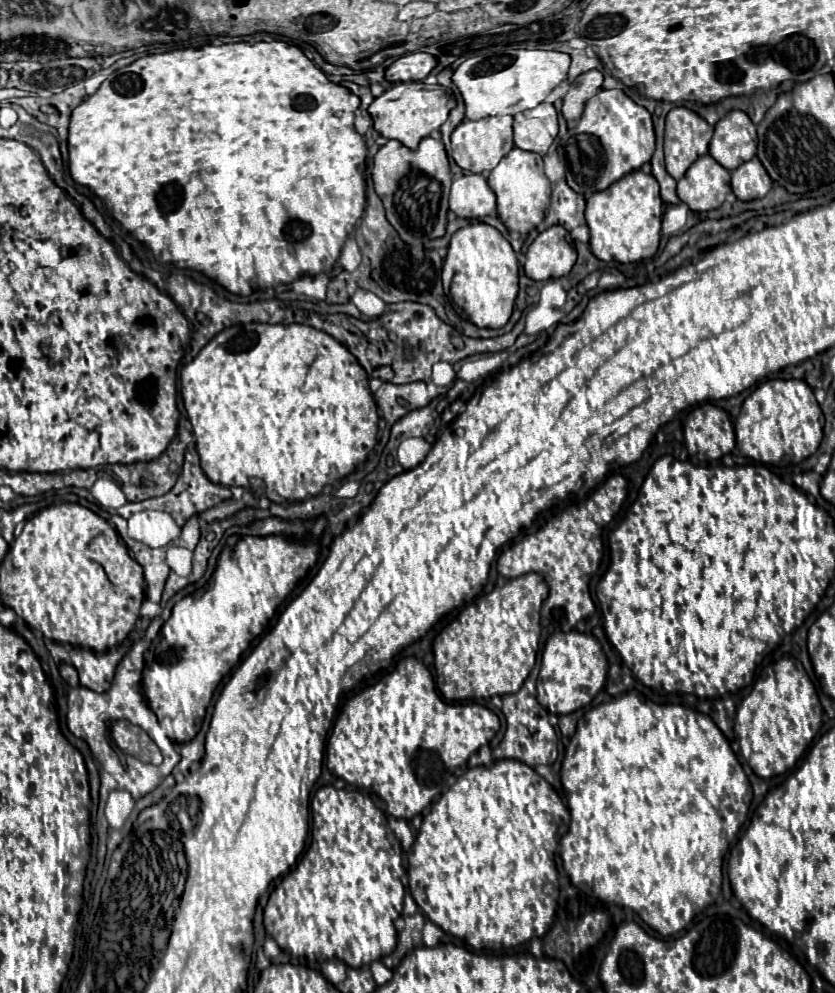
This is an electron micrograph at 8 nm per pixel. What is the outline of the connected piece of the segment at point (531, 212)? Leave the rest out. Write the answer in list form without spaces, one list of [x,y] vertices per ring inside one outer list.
[[[514,147],[492,171],[488,177],[488,183],[498,199],[498,215],[502,223],[508,227],[508,231],[518,231],[522,235],[536,229],[538,223],[544,221],[546,209],[550,205],[552,185],[548,177],[544,175],[542,157],[538,153],[522,151]]]

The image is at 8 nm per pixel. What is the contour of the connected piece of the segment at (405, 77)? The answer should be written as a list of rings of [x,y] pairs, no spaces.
[[[410,53],[410,55],[404,55],[404,57],[396,59],[386,69],[386,79],[390,83],[424,81],[436,65],[438,65],[438,61],[430,53]]]

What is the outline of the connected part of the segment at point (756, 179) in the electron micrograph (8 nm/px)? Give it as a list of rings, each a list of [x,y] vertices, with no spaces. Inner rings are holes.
[[[756,157],[732,171],[732,191],[740,201],[762,199],[770,191],[770,187],[772,179]]]

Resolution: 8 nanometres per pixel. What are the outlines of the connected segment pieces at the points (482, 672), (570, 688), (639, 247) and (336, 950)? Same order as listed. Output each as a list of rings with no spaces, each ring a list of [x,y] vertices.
[[[526,573],[508,581],[504,587],[496,587],[492,593],[478,597],[464,607],[460,615],[446,625],[434,639],[434,667],[436,685],[448,701],[480,701],[494,695],[516,693],[530,669],[535,665],[540,639],[540,607],[548,597],[548,585],[538,573]]]
[[[578,631],[556,633],[548,639],[542,651],[536,698],[552,715],[568,715],[580,707],[586,707],[598,695],[606,683],[606,673],[608,659],[596,637]]]
[[[632,171],[606,191],[594,193],[586,203],[586,223],[590,227],[590,249],[600,261],[636,263],[652,259],[658,251],[662,227],[662,199],[656,179],[642,171]]]
[[[322,787],[316,791],[316,795],[313,795],[310,801],[310,811],[312,817],[310,847],[308,847],[308,853],[302,857],[302,861],[298,863],[296,869],[292,869],[280,883],[278,889],[274,889],[274,893],[270,895],[268,899],[268,905],[264,909],[264,927],[266,927],[266,933],[272,935],[276,939],[276,943],[280,945],[282,951],[286,951],[288,955],[292,957],[298,957],[298,959],[306,959],[310,963],[320,963],[324,959],[342,959],[348,967],[354,967],[354,969],[360,969],[360,967],[368,967],[372,961],[378,961],[386,955],[390,955],[396,947],[396,919],[402,915],[403,900],[404,900],[404,885],[400,879],[405,875],[406,870],[403,866],[402,848],[400,843],[396,841],[394,833],[390,831],[388,827],[388,819],[384,815],[384,811],[380,811],[376,807],[376,803],[370,799],[370,797],[364,797],[362,793],[358,793],[356,789],[354,791],[348,791],[348,789],[334,789],[334,787]]]

